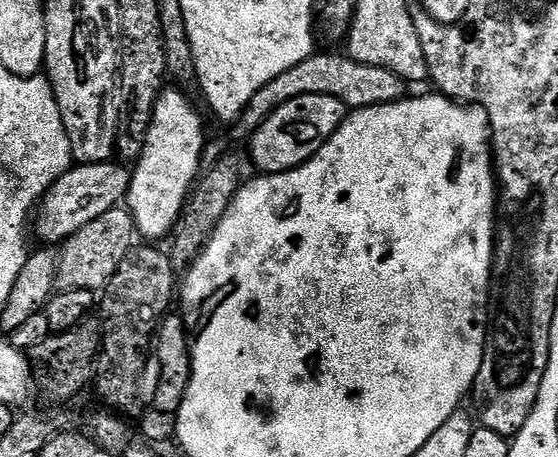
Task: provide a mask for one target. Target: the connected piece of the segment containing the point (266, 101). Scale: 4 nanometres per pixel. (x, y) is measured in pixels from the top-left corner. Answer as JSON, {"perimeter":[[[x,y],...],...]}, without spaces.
{"perimeter":[[[315,52],[307,60],[303,60],[303,63],[295,65],[295,67],[271,80],[269,84],[265,84],[248,102],[247,108],[242,112],[240,119],[232,123],[230,138],[246,141],[249,134],[252,134],[262,125],[271,111],[282,106],[287,100],[294,99],[295,96],[335,96],[348,109],[354,110],[378,106],[381,103],[395,102],[406,95],[406,83],[397,73],[391,72],[390,69],[363,64],[347,54],[341,54]]]}

